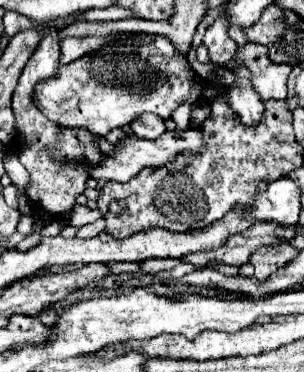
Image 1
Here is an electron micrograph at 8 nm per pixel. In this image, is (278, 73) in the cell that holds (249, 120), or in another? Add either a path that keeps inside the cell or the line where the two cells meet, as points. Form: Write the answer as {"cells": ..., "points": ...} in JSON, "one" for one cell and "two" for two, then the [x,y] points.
{"cells":"two","points":[[233,61],[245,64],[245,67],[248,67],[248,70],[251,72],[254,88],[264,103]]}

